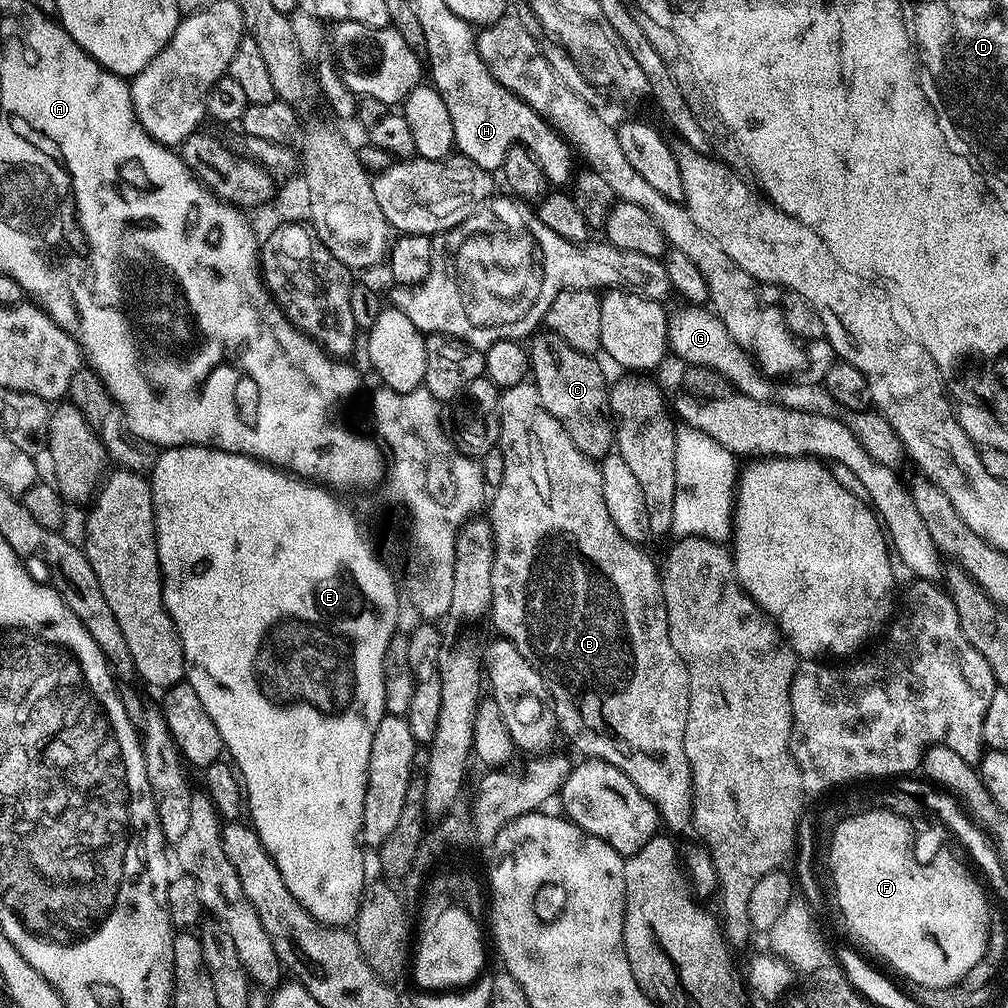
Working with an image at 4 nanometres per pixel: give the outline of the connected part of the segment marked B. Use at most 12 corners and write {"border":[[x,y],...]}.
{"border":[[526,379],[500,393],[496,632],[559,731],[692,814],[658,564]]}

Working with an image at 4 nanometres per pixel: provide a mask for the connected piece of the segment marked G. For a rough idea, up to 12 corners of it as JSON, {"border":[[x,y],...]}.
{"border":[[684,306],[668,346],[739,395],[836,416],[823,383],[773,382],[715,312]]}

